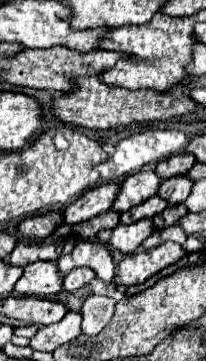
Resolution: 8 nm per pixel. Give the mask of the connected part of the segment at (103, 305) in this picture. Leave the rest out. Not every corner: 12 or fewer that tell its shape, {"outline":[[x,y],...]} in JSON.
{"outline":[[88,297],[82,305],[82,333],[98,335],[114,315],[116,301]]}

